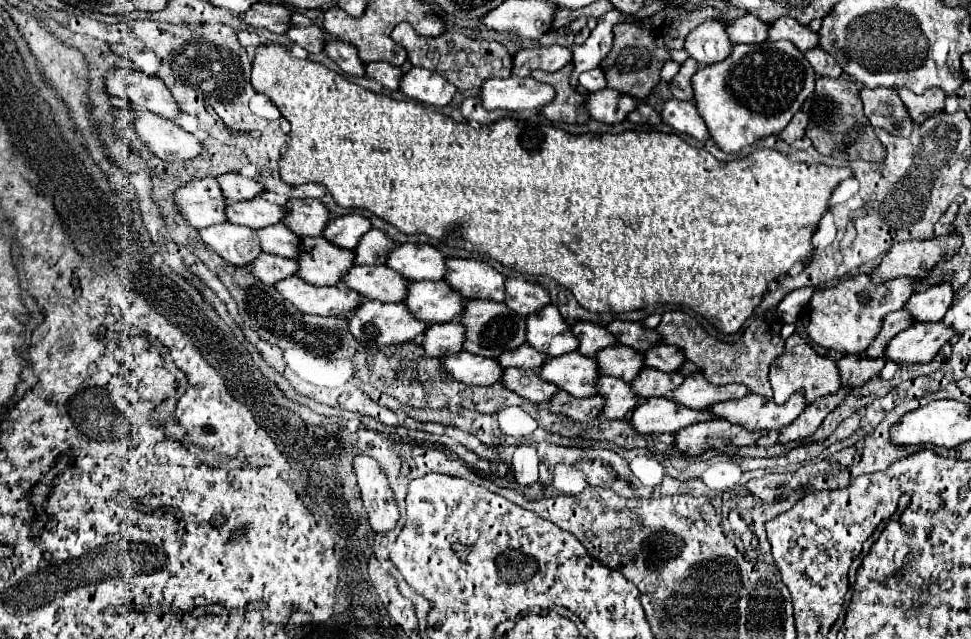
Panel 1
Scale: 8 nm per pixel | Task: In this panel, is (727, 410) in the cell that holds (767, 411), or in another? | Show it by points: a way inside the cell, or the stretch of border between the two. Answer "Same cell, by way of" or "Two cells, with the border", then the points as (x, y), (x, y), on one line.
Same cell, by way of (747, 412)

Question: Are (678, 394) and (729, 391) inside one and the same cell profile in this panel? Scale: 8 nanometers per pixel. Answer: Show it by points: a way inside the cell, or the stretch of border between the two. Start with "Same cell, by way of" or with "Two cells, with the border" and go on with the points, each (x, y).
Same cell, by way of (704, 395)

